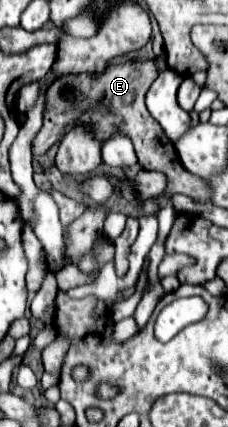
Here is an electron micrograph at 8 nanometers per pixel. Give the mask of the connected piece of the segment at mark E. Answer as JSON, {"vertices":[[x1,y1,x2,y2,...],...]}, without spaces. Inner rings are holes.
{"vertices":[[128,60,122,64,110,64,106,70,102,70,102,74,68,74,56,78,46,90,44,124,32,142,32,154,46,154,54,142,60,142,76,126,92,128,92,134,100,144,110,140,116,132,122,132,132,140,140,166,144,170,156,170,166,176,166,196,186,194,196,202,208,202,202,180,182,166,182,162,176,158,174,144,146,110,144,96,156,78,158,72,152,60]]}

